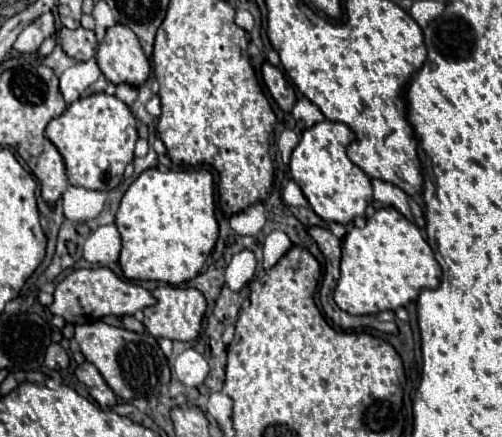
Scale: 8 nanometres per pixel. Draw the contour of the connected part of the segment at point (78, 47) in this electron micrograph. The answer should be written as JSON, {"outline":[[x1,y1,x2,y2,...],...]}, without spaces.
{"outline":[[61,28,59,44,67,56,71,56,75,60,83,60,83,62,91,60,95,56,95,50,97,50,95,32,85,30,85,28,77,28,77,30]]}

